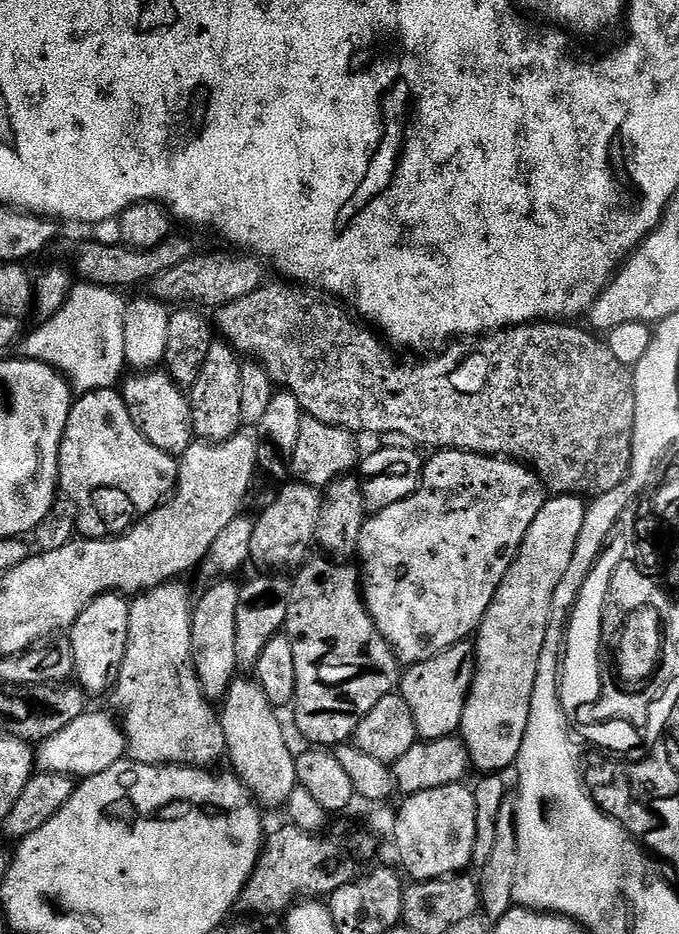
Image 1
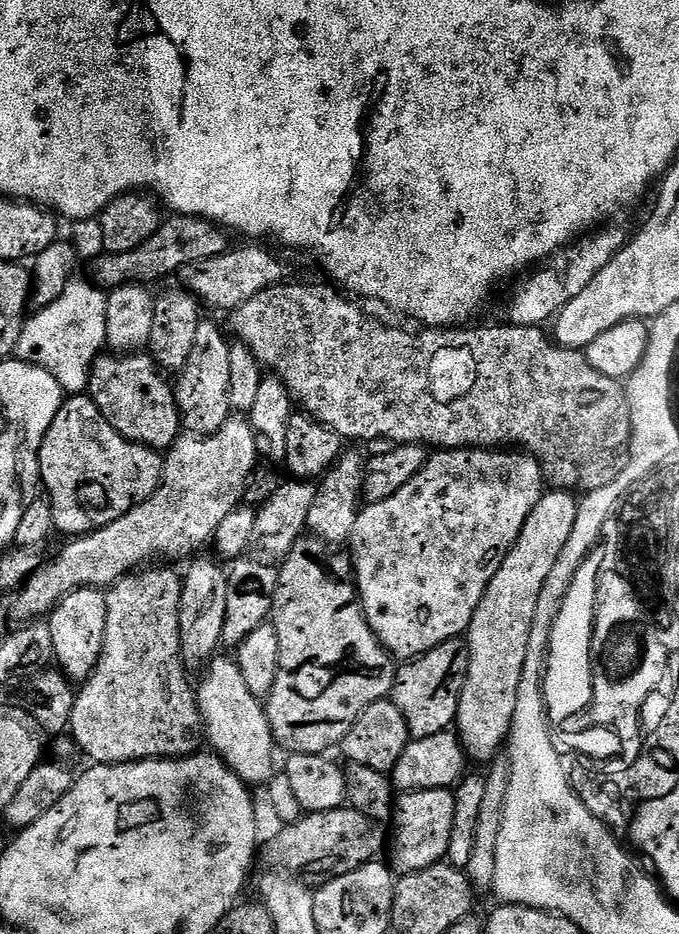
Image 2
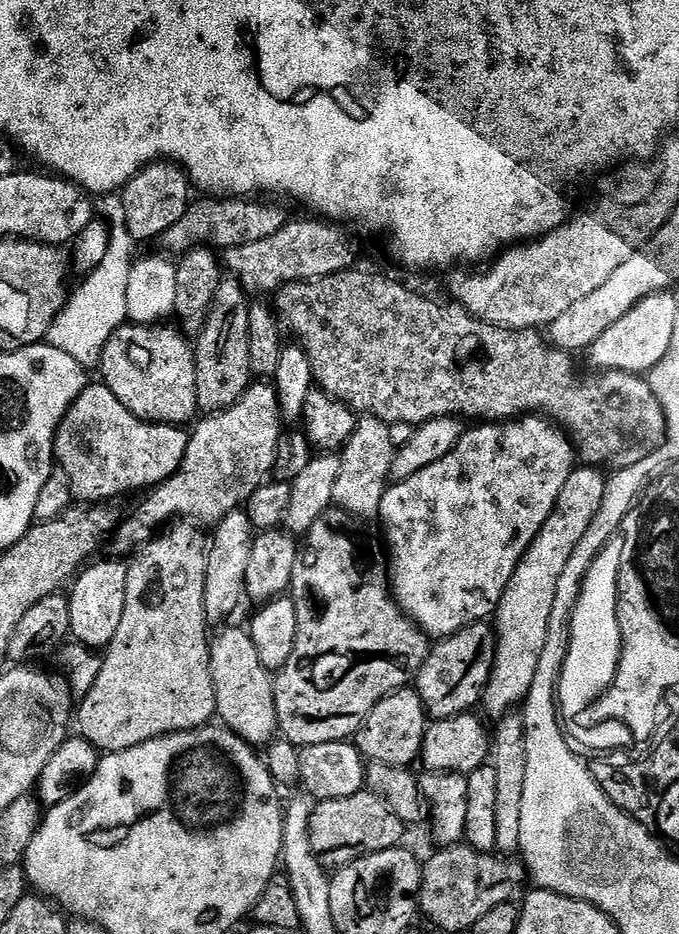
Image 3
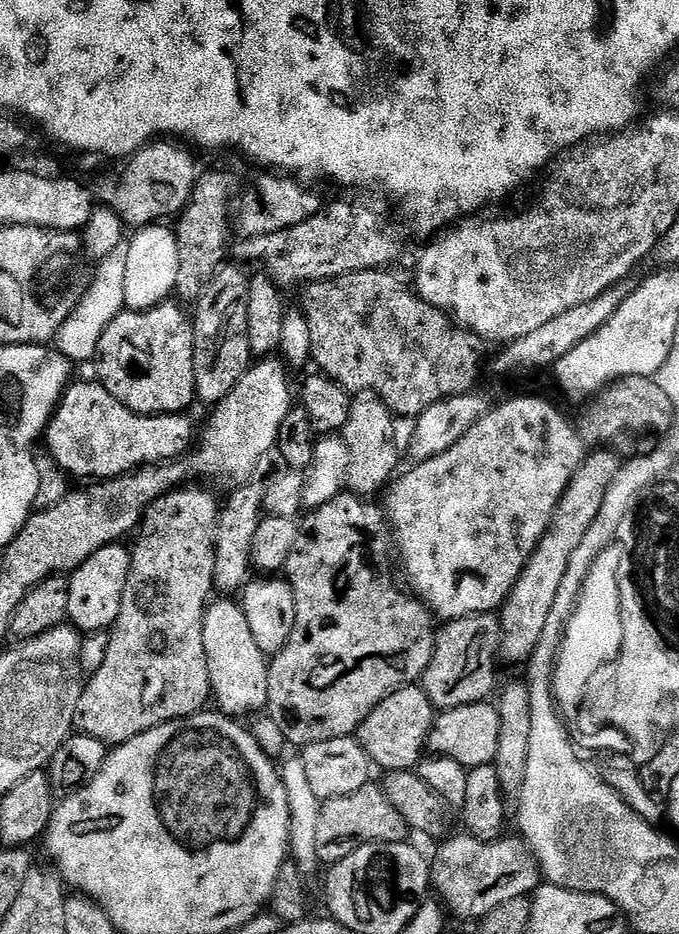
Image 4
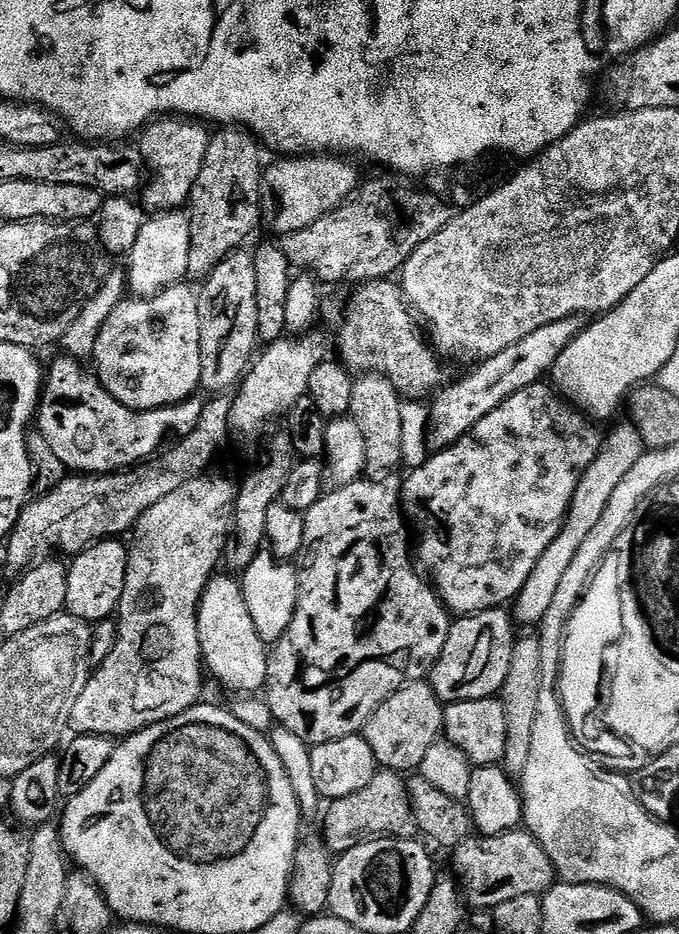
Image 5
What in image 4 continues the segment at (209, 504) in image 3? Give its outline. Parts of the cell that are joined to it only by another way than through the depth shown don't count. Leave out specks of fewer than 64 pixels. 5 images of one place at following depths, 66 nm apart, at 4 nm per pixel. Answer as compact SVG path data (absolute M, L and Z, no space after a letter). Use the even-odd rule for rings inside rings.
M257 359L248 372L242 374L238 386L234 386L234 390L230 390L230 394L226 394L226 398L222 398L222 402L211 409L212 417L204 428L204 441L196 456L196 468L206 479L229 480L232 486L245 485L255 477L252 475L259 470L260 463L271 452L273 455L280 438L282 422L286 422L286 414L290 414L294 407L294 384L292 388L288 375L290 372L283 359Z

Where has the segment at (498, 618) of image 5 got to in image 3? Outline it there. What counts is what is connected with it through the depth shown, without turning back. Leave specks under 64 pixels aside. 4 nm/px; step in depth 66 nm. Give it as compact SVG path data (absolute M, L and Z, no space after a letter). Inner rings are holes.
M488 622L471 624L458 630L452 636L437 639L431 645L426 662L416 675L414 687L424 704L425 713L432 718L458 716L467 713L482 696L482 681L486 668L479 664L480 657L493 651L496 647L496 634L493 625Z

